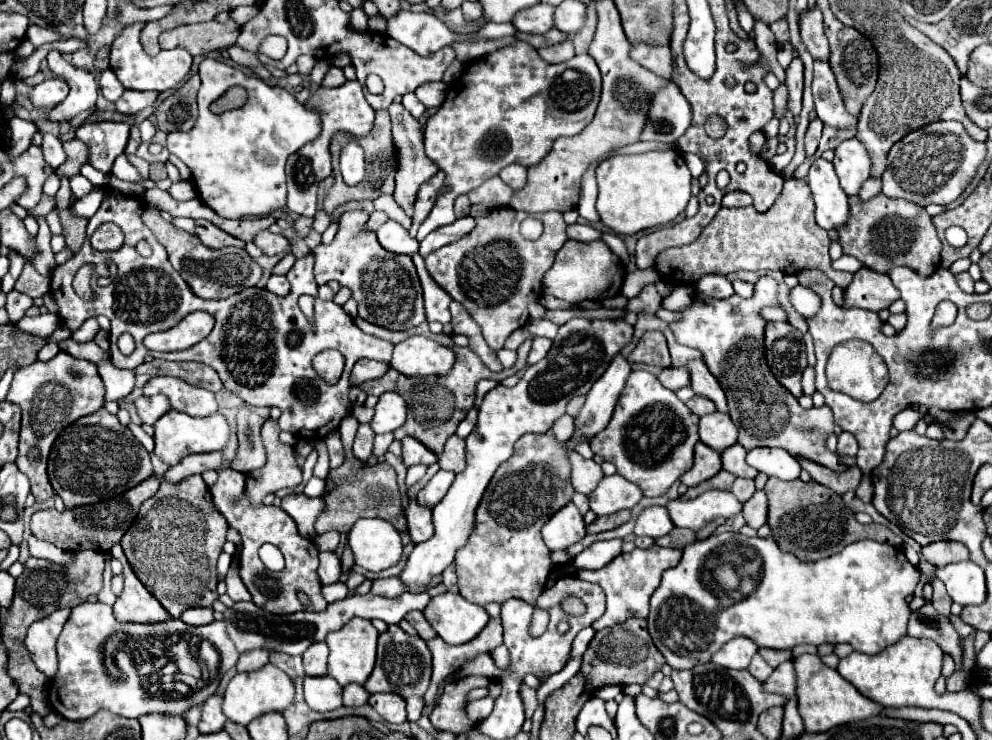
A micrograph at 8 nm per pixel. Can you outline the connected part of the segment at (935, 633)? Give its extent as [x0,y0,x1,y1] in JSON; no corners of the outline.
[907,602,963,670]

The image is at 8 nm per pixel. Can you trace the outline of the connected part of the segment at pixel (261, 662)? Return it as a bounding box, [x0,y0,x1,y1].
[237,650,269,672]

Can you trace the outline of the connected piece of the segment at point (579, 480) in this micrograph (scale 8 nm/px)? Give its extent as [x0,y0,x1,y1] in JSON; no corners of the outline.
[569,452,603,494]

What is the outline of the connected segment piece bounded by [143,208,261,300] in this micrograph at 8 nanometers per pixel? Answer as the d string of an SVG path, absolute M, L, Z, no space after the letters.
M145 208L143 222L157 236L157 240L167 248L173 268L179 270L179 274L185 278L185 282L191 286L191 290L197 296L209 298L209 300L221 300L221 298L241 292L243 288L257 286L257 282L261 278L261 266L243 248L211 250L211 248L203 246L197 236L193 236L185 230L179 230L171 222L163 220L159 210L155 210L155 208Z

